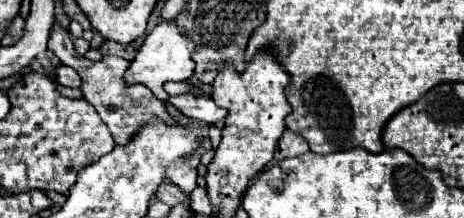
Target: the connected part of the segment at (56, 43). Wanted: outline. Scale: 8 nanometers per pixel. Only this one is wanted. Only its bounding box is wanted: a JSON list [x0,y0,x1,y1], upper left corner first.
[48,23,172,145]

